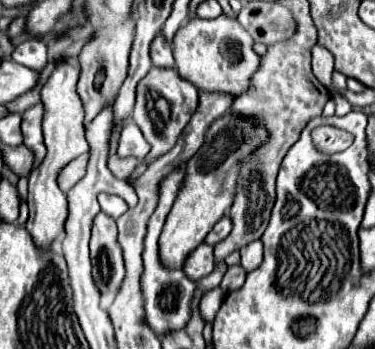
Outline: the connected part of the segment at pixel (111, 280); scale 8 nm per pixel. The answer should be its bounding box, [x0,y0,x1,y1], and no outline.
[90,212,124,294]

